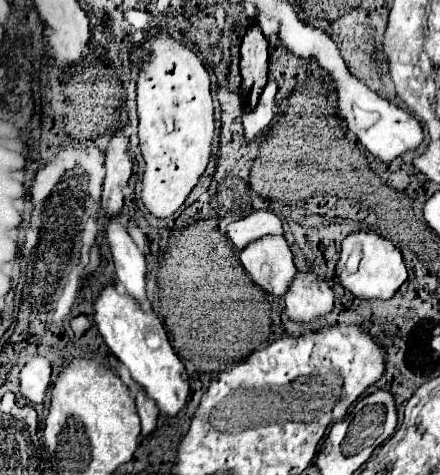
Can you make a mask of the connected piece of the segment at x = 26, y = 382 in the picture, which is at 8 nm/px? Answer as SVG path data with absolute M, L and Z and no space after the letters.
M36 357L20 371L20 393L32 405L44 403L48 389L52 387L52 367L44 357Z

